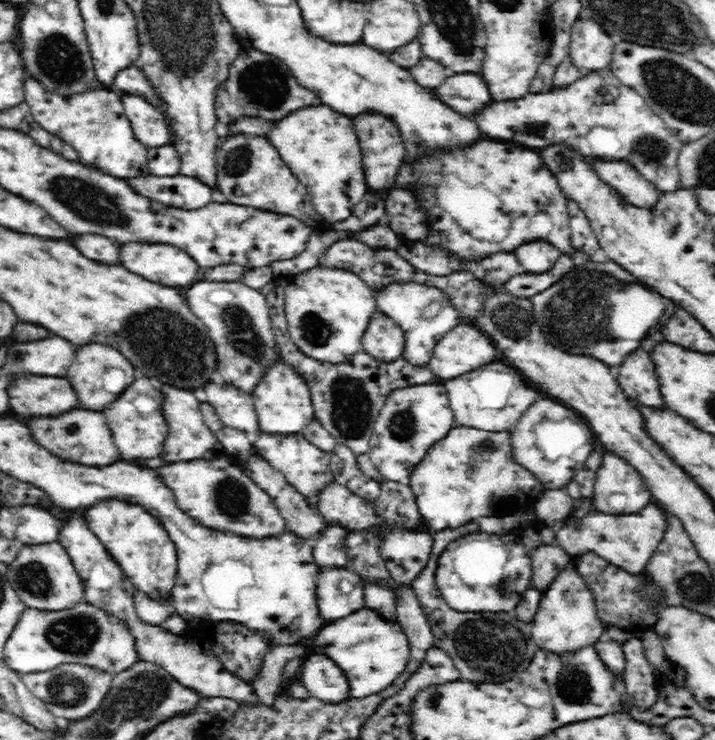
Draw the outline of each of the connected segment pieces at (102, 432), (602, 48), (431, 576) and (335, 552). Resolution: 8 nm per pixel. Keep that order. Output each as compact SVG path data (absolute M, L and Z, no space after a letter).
M76 410L76 414L64 414L64 418L40 418L32 422L32 430L36 430L34 437L40 438L40 442L44 442L44 446L48 446L54 454L76 460L80 464L104 466L120 458L108 428L108 420L102 412L96 410Z
M578 16L570 27L571 41L568 44L570 48L570 55L572 55L572 62L584 70L596 71L602 73L605 66L612 62L615 46L617 43L613 40L611 34L607 34L606 30L602 28L596 19L592 17Z
M532 506L516 511L506 516L480 516L460 528L442 530L444 534L434 534L433 545L429 552L425 565L413 580L414 589L426 609L426 616L435 635L437 648L444 648L452 658L456 667L460 669L463 680L470 682L506 682L508 678L514 678L520 670L524 670L530 662L530 654L538 650L536 641L531 634L531 622L522 622L506 612L475 612L461 613L450 608L450 605L441 597L435 583L435 570L437 558L444 550L446 544L460 538L462 534L470 532L494 532L494 534L506 534L515 532L517 528L530 528L541 523L536 523L536 516L532 513Z
M330 523L320 535L314 547L314 557L320 565L336 565L346 567L348 561L348 536L351 531L342 523Z

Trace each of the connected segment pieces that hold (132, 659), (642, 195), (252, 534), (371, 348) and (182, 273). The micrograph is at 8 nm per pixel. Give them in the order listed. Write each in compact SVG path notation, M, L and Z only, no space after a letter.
M82 602L68 610L52 612L27 607L7 643L2 660L24 674L78 664L113 676L134 668L143 657L137 650L135 630L129 620L104 607Z
M596 160L597 172L612 183L629 202L644 208L654 206L660 191L628 160Z
M228 456L226 460L194 459L192 462L176 462L164 470L164 478L172 482L180 506L188 514L210 528L232 530L234 534L248 538L268 538L287 530L284 517L276 501L262 489L242 464Z
M378 311L364 334L362 346L370 356L384 362L396 362L404 356L404 329L392 318Z
M124 246L122 264L162 286L190 286L200 276L200 265L176 246Z

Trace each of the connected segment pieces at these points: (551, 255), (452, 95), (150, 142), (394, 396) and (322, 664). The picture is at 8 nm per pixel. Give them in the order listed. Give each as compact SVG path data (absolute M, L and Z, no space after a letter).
M532 239L515 248L518 261L526 271L542 272L548 270L563 253L560 247L548 239Z
M451 74L436 87L436 96L440 100L462 114L472 114L476 106L484 106L484 102L493 100L488 96L488 87L481 75Z
M130 94L124 96L124 108L128 110L128 118L136 136L146 146L170 145L173 139L167 116L162 108L148 101L144 95Z
M428 384L393 390L376 416L367 454L386 479L398 481L409 476L424 456L424 450L444 438L452 426L458 424L454 420L456 415L450 408L448 392L444 386Z
M324 654L310 656L304 662L302 683L310 690L310 696L328 704L342 704L353 697L342 667Z

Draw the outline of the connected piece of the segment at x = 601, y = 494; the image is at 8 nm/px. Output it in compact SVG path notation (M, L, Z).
M604 452L602 466L597 470L592 502L593 508L598 511L615 515L632 514L650 505L652 496L634 466L630 466L624 458L614 452Z

